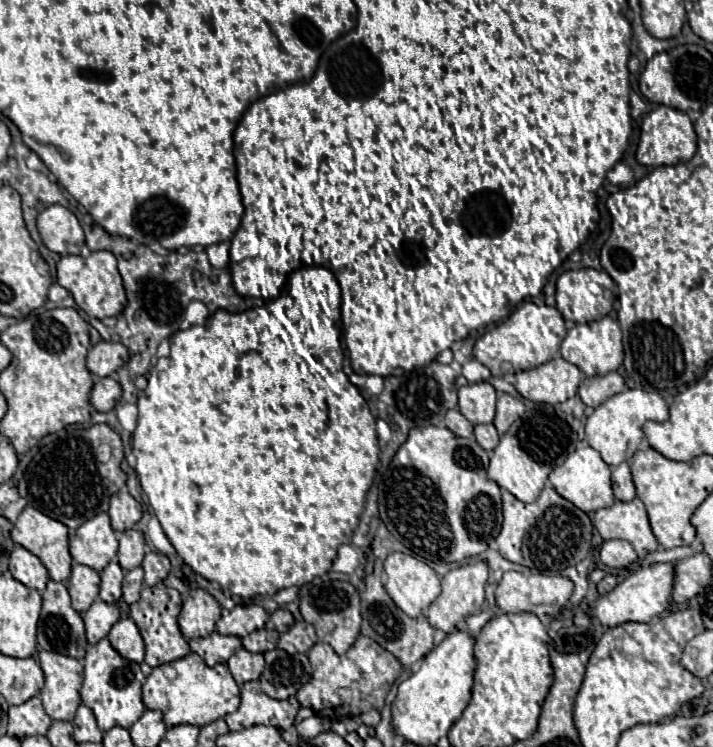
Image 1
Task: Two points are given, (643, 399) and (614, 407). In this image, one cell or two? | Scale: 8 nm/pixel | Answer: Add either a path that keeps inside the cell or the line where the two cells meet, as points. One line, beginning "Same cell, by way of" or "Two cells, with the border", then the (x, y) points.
Same cell, by way of (642, 400)

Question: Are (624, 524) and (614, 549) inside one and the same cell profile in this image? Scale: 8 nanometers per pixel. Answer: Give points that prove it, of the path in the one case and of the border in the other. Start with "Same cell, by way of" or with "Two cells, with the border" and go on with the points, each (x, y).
Two cells, with the border (604, 541), (612, 539), (627, 540), (627, 542), (630, 542), (633, 545), (633, 548), (637, 553), (637, 562)

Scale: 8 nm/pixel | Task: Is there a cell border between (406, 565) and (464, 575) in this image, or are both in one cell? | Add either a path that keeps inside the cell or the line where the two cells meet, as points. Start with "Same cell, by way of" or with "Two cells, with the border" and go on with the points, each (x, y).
Two cells, with the border (425, 614), (429, 606), (442, 592), (441, 574)

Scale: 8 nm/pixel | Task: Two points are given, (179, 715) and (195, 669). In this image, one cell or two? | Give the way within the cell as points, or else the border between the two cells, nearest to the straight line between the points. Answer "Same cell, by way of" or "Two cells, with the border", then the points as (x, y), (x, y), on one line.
Same cell, by way of (181, 705)

